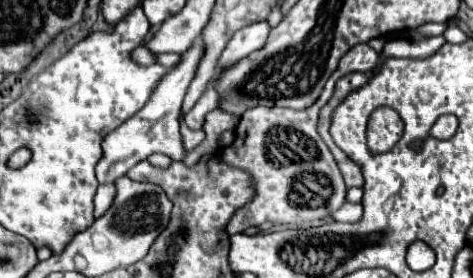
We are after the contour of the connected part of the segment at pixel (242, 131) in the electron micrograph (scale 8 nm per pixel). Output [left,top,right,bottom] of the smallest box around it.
[218,45,378,233]

